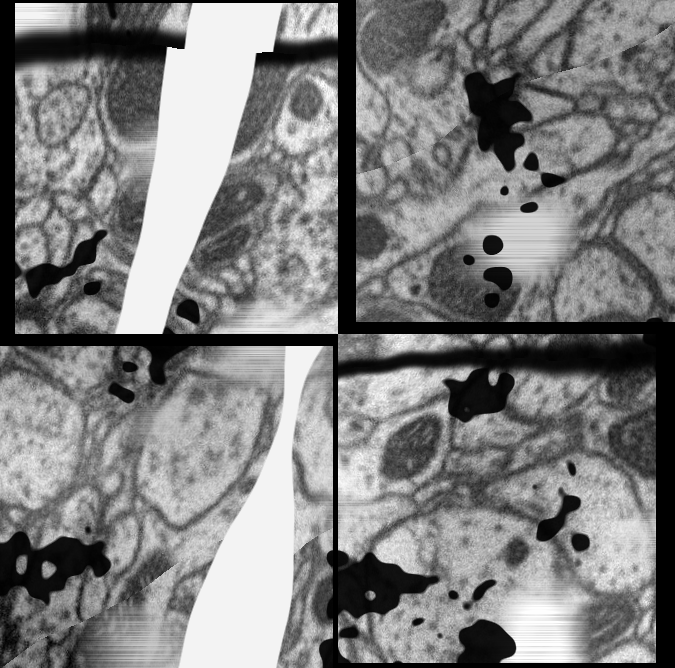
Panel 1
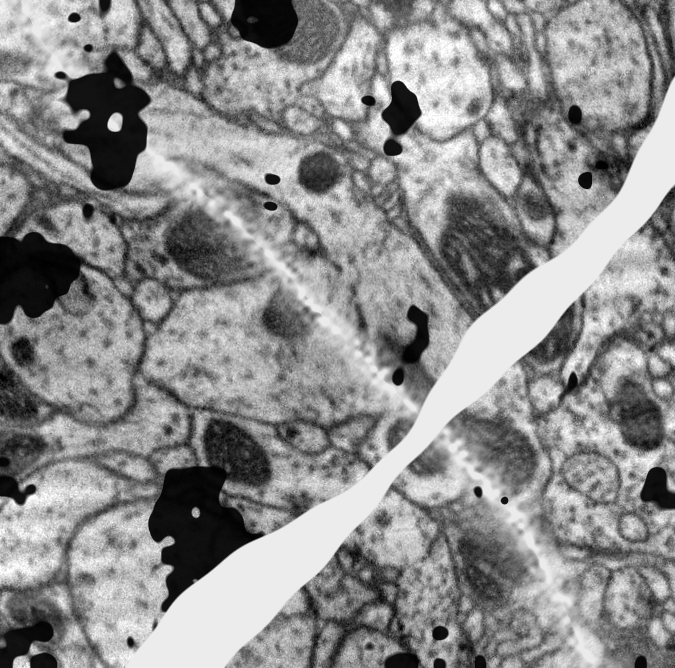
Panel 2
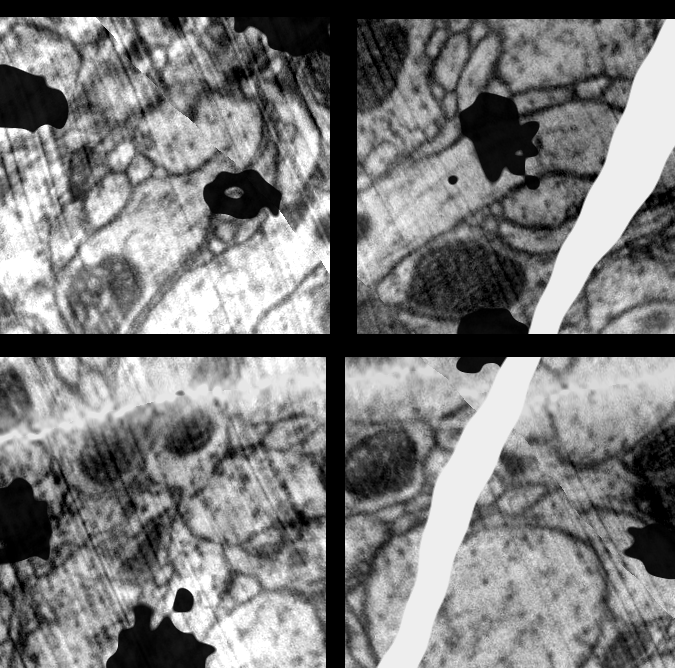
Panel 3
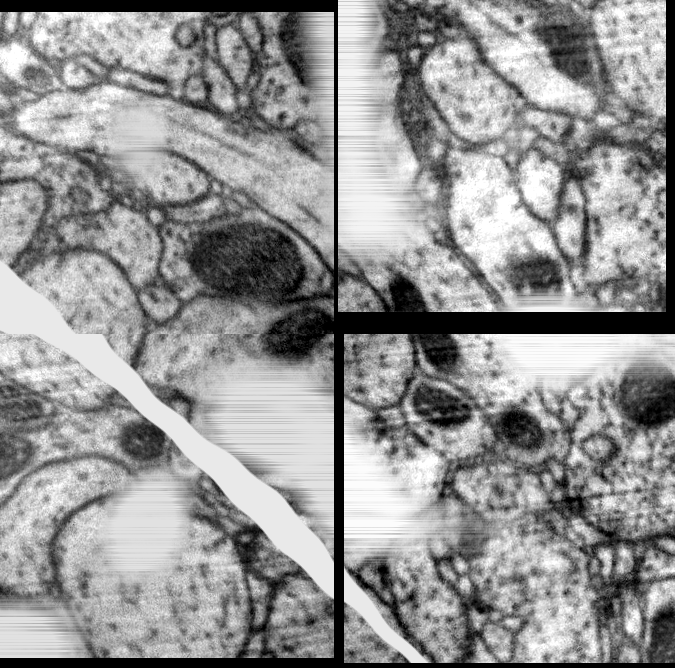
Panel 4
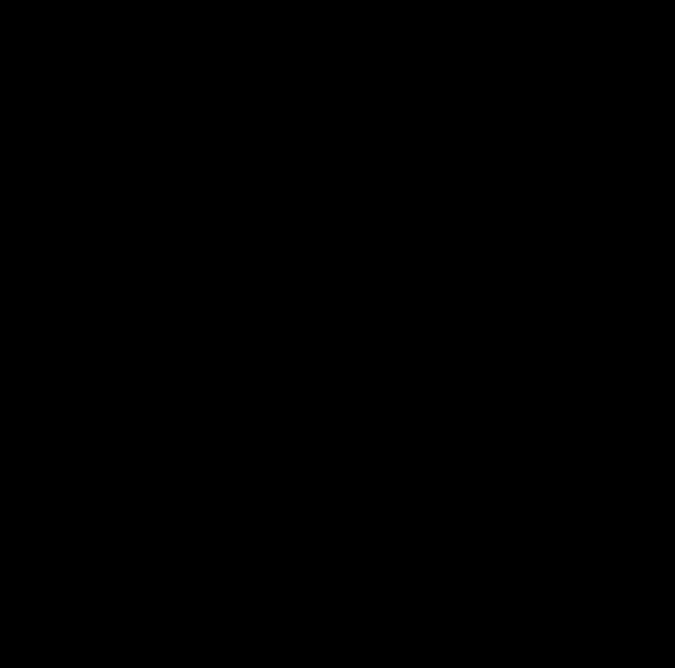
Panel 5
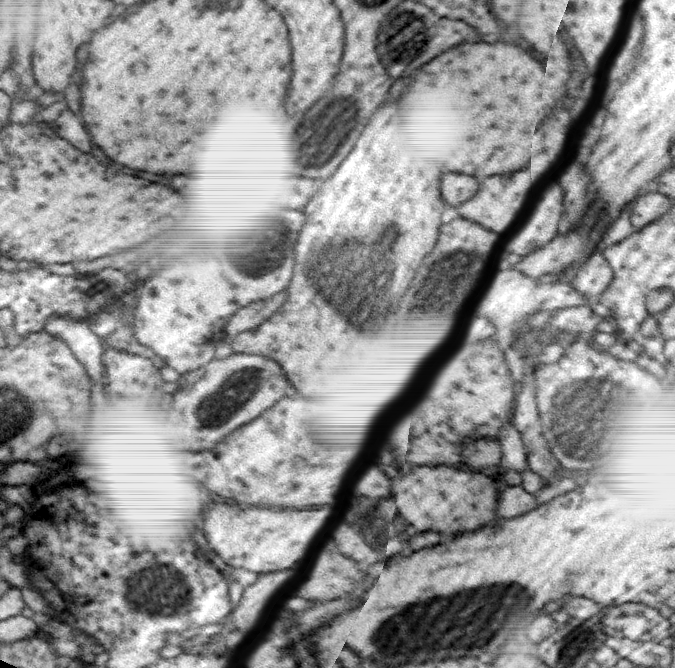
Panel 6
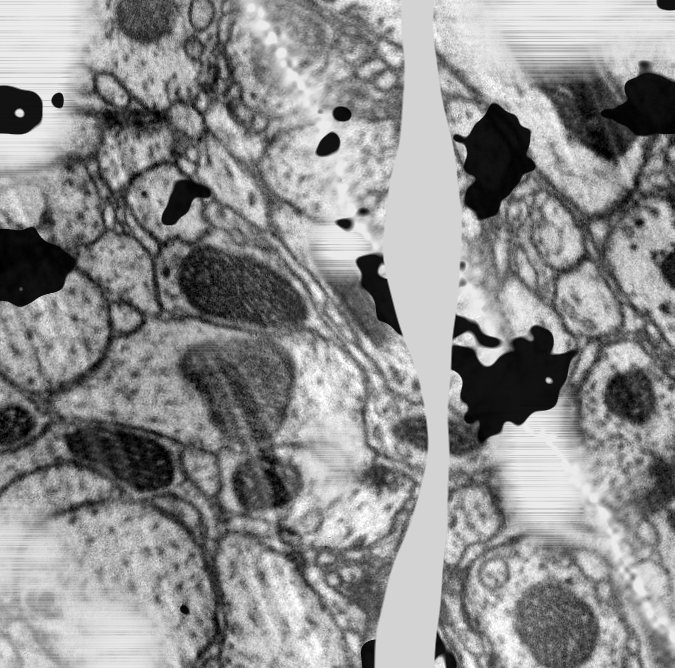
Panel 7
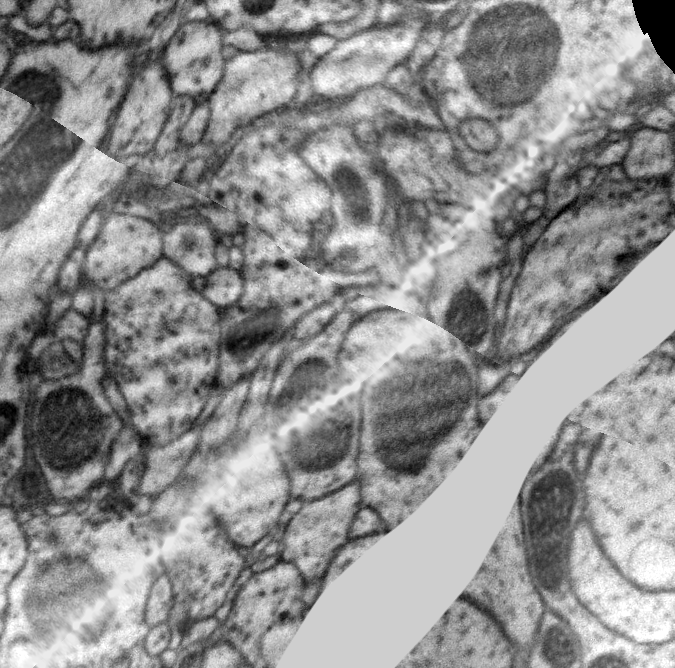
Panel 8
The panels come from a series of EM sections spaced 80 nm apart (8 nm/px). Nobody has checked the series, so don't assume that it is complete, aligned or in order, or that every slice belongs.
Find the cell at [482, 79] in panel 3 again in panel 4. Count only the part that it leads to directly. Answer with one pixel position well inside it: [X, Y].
[223, 92]

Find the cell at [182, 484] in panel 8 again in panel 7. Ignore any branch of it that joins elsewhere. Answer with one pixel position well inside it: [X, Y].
[186, 118]

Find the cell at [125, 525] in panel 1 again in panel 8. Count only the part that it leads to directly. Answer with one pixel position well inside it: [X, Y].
[144, 108]

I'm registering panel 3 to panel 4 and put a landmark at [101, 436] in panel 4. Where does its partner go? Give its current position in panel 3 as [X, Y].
[582, 485]

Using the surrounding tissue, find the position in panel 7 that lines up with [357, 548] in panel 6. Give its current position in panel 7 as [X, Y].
[517, 199]

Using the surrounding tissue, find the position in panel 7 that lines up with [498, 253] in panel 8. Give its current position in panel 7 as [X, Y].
[318, 535]

